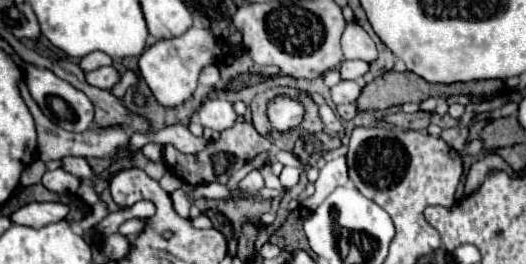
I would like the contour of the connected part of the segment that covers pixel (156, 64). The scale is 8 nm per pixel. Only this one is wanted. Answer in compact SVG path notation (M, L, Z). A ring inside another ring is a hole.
M194 26L188 32L184 32L184 36L172 40L158 40L154 46L146 48L138 60L138 70L140 76L146 80L146 84L150 86L158 104L174 108L192 98L198 86L200 70L216 62L216 52L218 46L216 40L212 40L212 34L206 28Z

